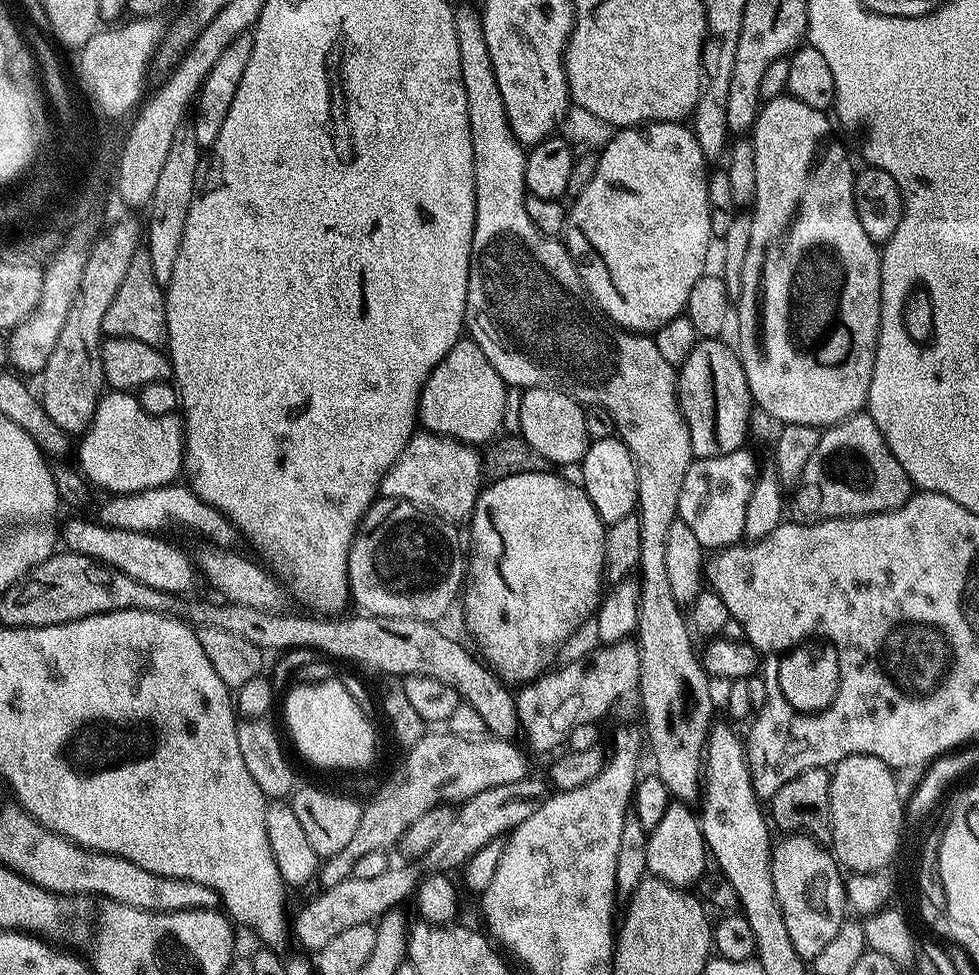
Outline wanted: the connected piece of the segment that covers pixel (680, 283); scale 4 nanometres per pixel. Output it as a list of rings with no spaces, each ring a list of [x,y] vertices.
[[[649,122],[643,126],[619,129],[599,153],[599,158],[594,178],[590,178],[586,190],[579,192],[571,201],[572,208],[570,204],[567,209],[562,239],[568,245],[572,259],[576,261],[576,270],[587,295],[596,301],[596,307],[605,317],[619,328],[626,328],[630,332],[652,334],[687,309],[690,289],[706,272],[704,263],[708,260],[708,243],[713,243],[714,240],[710,230],[710,206],[706,206],[706,161],[691,127],[680,122]]]

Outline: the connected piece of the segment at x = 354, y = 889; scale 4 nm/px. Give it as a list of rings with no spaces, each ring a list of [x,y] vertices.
[[[390,866],[384,873],[376,878],[363,879],[354,875],[348,876],[338,886],[330,886],[317,891],[317,896],[301,910],[290,924],[290,932],[304,948],[309,948],[312,954],[319,952],[334,934],[340,934],[342,930],[350,926],[362,926],[379,921],[386,912],[391,912],[397,907],[399,900],[404,900],[413,895],[418,883],[418,876],[415,876],[408,868],[396,868]]]

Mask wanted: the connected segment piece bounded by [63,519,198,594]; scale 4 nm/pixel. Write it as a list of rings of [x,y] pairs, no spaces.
[[[72,520],[64,528],[63,547],[70,552],[77,552],[110,565],[114,570],[122,570],[122,574],[130,574],[134,582],[142,582],[142,586],[154,586],[154,590],[162,590],[173,594],[188,594],[198,581],[198,568],[180,548],[175,548],[170,541],[150,532],[134,530],[118,530],[92,520]]]

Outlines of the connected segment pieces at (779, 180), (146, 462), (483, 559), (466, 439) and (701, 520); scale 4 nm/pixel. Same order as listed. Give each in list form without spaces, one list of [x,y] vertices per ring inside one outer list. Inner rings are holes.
[[[787,94],[769,99],[756,114],[756,123],[750,129],[750,139],[754,146],[754,178],[756,179],[756,198],[750,208],[750,246],[746,250],[746,260],[742,262],[742,286],[738,303],[735,305],[739,321],[741,344],[738,355],[746,382],[750,386],[753,405],[768,416],[780,420],[781,425],[801,424],[814,426],[821,430],[845,420],[848,416],[861,411],[868,403],[870,378],[876,357],[876,339],[880,337],[880,254],[881,249],[862,230],[858,214],[854,210],[852,181],[854,168],[848,165],[848,156],[842,145],[832,133],[834,124],[828,120],[821,109],[806,106]]]
[[[109,391],[100,397],[96,413],[79,437],[79,471],[93,489],[105,488],[108,494],[141,492],[173,483],[181,475],[184,463],[184,426],[179,415],[155,416],[142,410],[139,399],[132,392]]]
[[[555,471],[518,472],[512,476],[491,481],[481,491],[479,498],[476,500],[476,509],[472,512],[470,521],[470,527],[472,527],[472,556],[470,552],[466,560],[466,583],[462,588],[463,627],[476,639],[476,644],[480,647],[481,652],[479,652],[479,655],[483,657],[488,667],[509,685],[523,686],[529,680],[535,680],[537,676],[545,675],[549,671],[550,665],[548,663],[555,658],[556,651],[587,620],[589,623],[590,617],[599,608],[602,589],[606,584],[604,574],[604,533],[606,525],[594,510],[590,498],[584,493],[584,489],[579,483],[571,484],[570,481],[563,480],[562,477],[555,476],[552,472]]]
[[[462,338],[452,347],[450,354],[446,354],[444,361],[428,375],[420,395],[419,427],[438,436],[459,440],[462,444],[487,445],[501,431],[508,390],[509,385],[496,373],[494,366],[490,366],[490,358],[482,354],[480,347],[471,338]]]
[[[748,450],[705,460],[693,459],[690,470],[686,470],[686,482],[682,482],[682,494],[678,498],[678,519],[690,526],[694,538],[698,538],[705,550],[731,548],[733,544],[741,543],[746,506],[757,477],[756,460]]]

